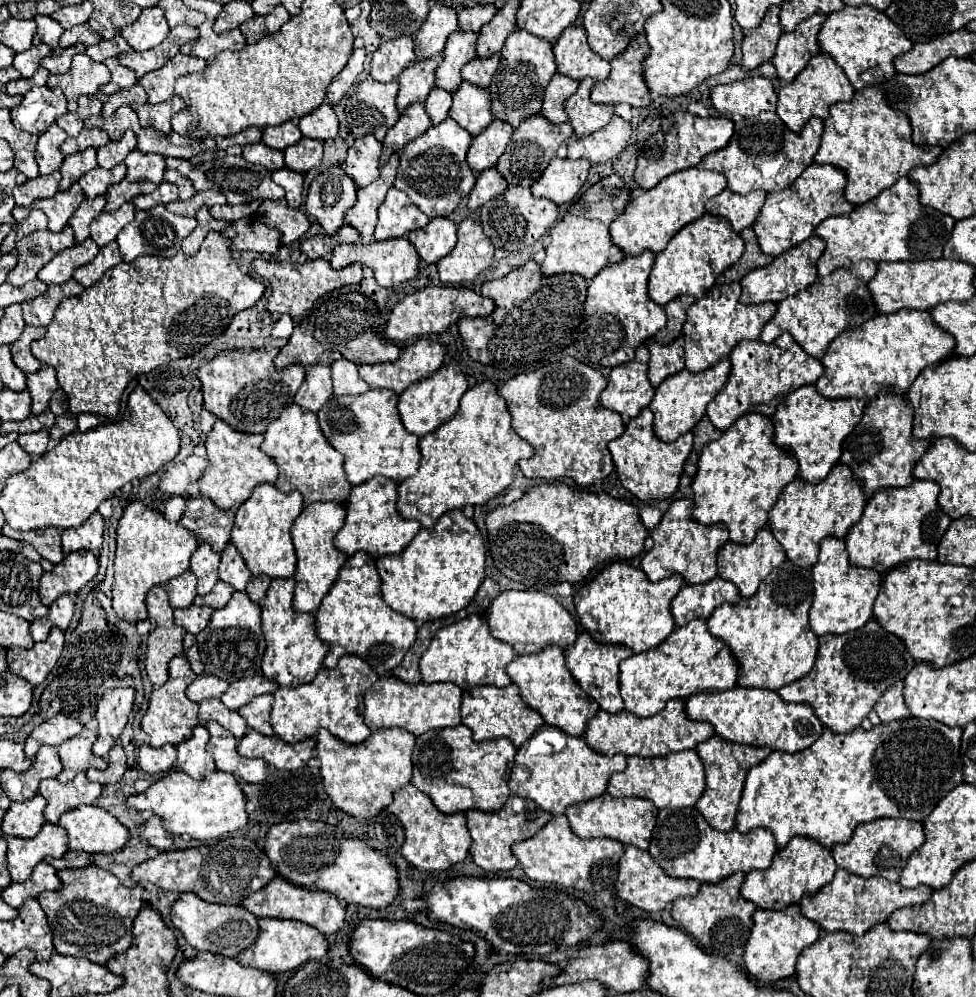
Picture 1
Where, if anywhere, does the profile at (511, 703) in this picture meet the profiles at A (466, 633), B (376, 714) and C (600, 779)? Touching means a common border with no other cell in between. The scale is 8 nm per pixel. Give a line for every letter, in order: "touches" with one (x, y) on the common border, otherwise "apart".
A: touches (486, 685)
B: touches (460, 707)
C: touches (531, 736)

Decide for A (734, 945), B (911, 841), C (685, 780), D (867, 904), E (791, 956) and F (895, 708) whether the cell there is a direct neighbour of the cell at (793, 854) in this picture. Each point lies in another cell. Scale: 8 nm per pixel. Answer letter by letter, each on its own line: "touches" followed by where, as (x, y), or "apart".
A: touches (745, 898)
B: touches (833, 858)
C: apart
D: touches (820, 889)
E: touches (777, 910)
F: apart

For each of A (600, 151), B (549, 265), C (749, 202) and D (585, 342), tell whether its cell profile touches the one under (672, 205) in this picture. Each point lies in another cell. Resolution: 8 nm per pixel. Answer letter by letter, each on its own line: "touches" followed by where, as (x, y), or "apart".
A: apart
B: touches (609, 234)
C: touches (711, 198)
D: touches (641, 252)

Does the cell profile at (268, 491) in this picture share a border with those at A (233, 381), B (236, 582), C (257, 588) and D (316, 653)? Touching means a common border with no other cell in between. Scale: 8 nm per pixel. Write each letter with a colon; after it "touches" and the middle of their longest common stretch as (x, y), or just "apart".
A: apart
B: touches (241, 557)
C: touches (263, 574)
D: touches (282, 578)

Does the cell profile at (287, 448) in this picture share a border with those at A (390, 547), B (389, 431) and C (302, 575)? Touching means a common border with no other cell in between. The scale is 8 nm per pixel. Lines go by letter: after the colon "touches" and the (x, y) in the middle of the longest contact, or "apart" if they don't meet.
A: touches (349, 494)
B: touches (334, 448)
C: touches (325, 502)

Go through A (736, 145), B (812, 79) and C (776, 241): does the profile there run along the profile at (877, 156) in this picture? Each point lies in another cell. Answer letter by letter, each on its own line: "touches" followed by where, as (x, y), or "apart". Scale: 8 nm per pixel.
A: touches (820, 140)
B: touches (839, 102)
C: touches (844, 176)

